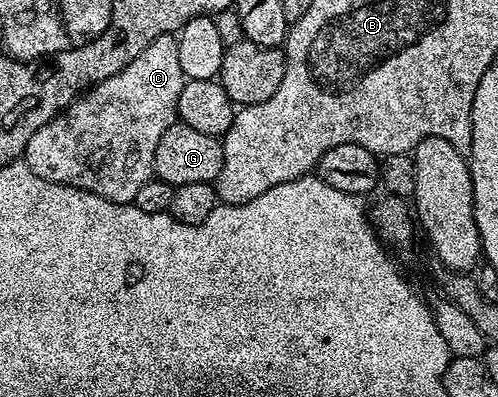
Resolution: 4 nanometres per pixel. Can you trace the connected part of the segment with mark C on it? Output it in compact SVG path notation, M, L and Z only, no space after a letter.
M160 35L143 49L143 53L139 53L139 57L135 57L135 61L131 61L131 65L78 95L64 111L43 125L43 129L35 129L31 141L27 141L23 161L36 175L43 177L43 181L78 187L112 203L132 204L139 189L154 178L155 145L159 145L159 137L167 133L172 123L178 122L177 102L185 80L183 68L179 65L176 38Z

